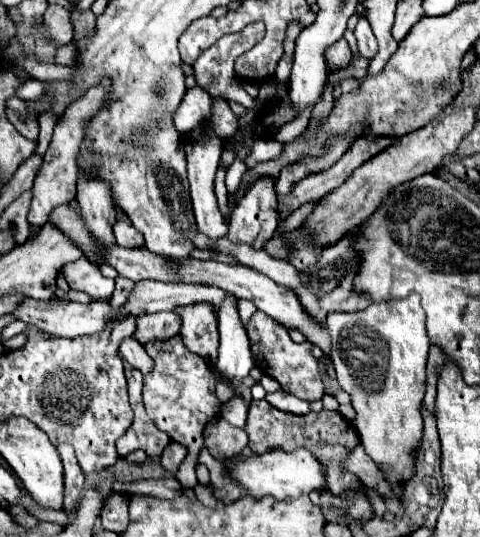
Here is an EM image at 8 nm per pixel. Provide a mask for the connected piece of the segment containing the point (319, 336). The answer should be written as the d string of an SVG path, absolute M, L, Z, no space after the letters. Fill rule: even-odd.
M111 243L111 245L103 245L101 247L101 261L115 267L117 273L121 277L133 279L133 281L143 281L143 279L157 279L157 281L165 281L165 283L207 283L207 285L217 285L221 289L225 289L227 293L233 293L237 299L247 299L253 301L253 305L267 313L269 317L273 317L277 323L285 325L287 329L297 329L305 335L305 339L317 347L321 347L321 351L325 355L331 353L331 335L327 331L325 325L321 325L321 321L317 321L315 317L311 317L305 307L301 305L299 297L289 291L287 287L281 287L277 283L273 283L269 277L245 267L245 265L229 265L229 263L219 263L219 261L201 261L201 259L169 259L157 253L151 253L147 247L121 247L119 243Z

